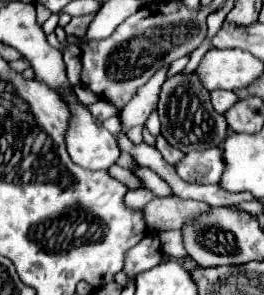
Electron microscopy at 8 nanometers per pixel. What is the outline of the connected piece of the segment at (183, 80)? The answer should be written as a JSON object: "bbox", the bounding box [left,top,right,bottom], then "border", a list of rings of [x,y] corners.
{"bbox":[159,72,227,152],"border":[[[195,72],[173,74],[161,88],[159,96],[159,120],[161,120],[161,136],[177,150],[191,152],[191,150],[203,150],[203,148],[215,148],[221,146],[227,136],[227,122],[225,116],[215,112],[211,108],[211,96],[203,84],[199,84],[199,78]]]}

